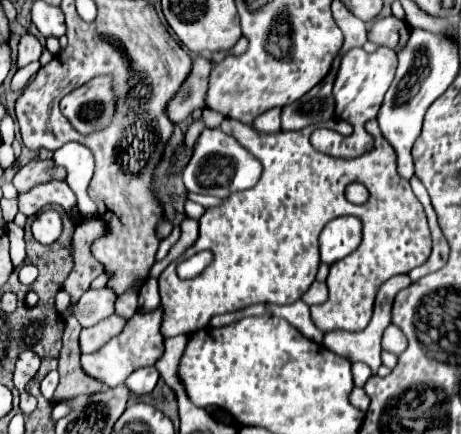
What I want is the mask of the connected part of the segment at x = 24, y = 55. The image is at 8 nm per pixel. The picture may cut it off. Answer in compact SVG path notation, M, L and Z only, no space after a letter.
M24 34L18 44L18 68L38 60L42 54L42 44L34 34Z

